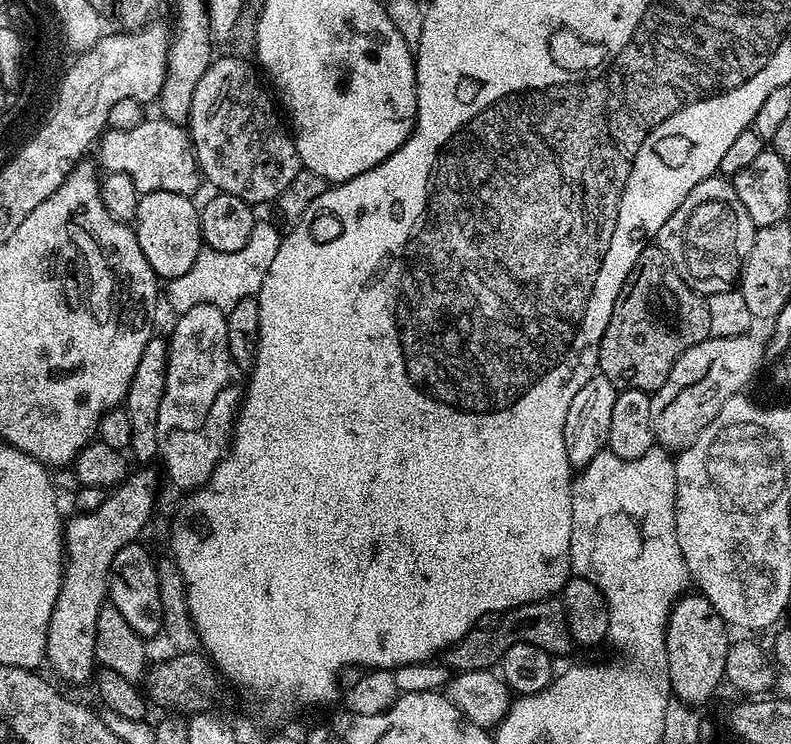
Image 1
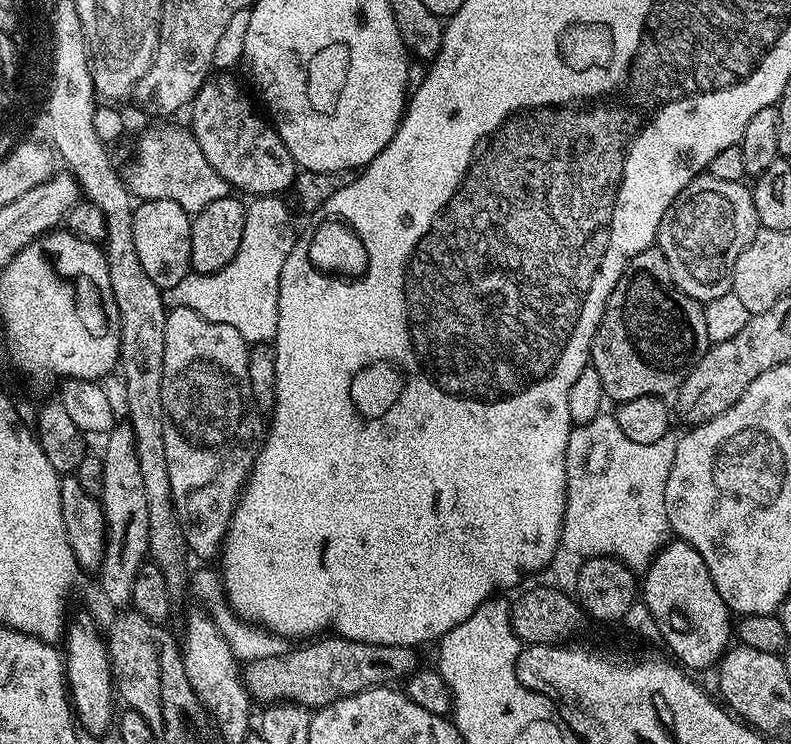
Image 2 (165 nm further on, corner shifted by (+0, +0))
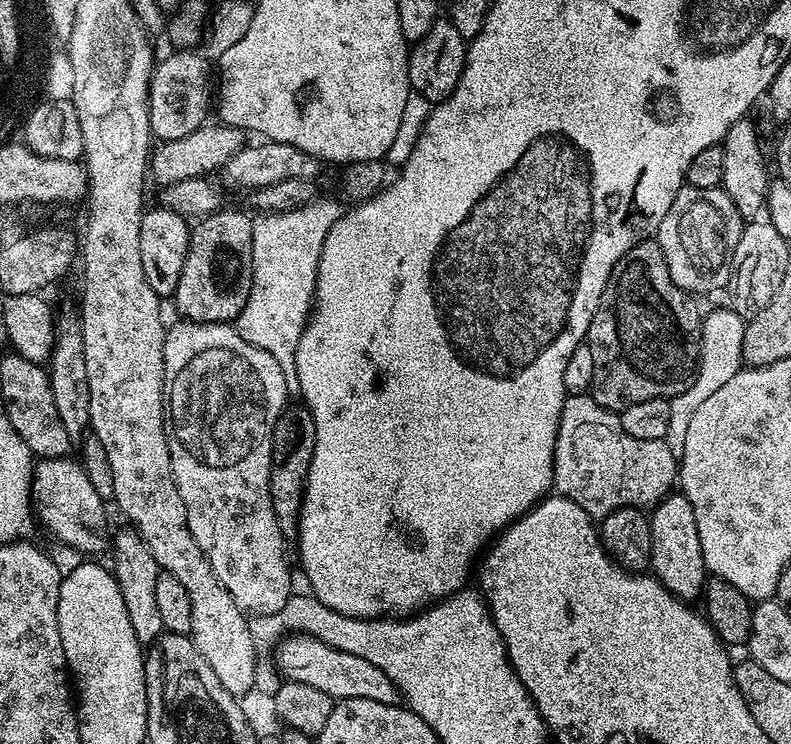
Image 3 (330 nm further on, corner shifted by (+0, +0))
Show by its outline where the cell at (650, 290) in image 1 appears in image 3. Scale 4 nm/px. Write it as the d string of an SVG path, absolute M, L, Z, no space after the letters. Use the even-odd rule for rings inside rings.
M656 238L639 240L625 256L618 258L586 337L594 354L592 399L603 408L623 410L634 402L646 402L646 398L671 398L691 386L700 364L702 312L696 309L695 302L689 293L674 284Z

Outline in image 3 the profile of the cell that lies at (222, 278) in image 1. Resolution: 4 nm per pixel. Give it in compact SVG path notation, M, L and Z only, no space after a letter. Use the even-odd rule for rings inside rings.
M313 199L285 212L269 212L255 217L252 225L252 285L246 306L234 321L236 333L250 346L258 346L282 366L289 393L299 393L294 354L298 338L308 325L312 302L316 294L316 271L322 254L322 242L334 222L342 214L339 199Z

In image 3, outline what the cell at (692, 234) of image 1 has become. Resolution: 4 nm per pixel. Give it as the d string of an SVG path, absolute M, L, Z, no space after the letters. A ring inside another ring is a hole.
M681 187L656 235L674 284L694 296L725 289L731 281L733 254L745 223L723 188Z

